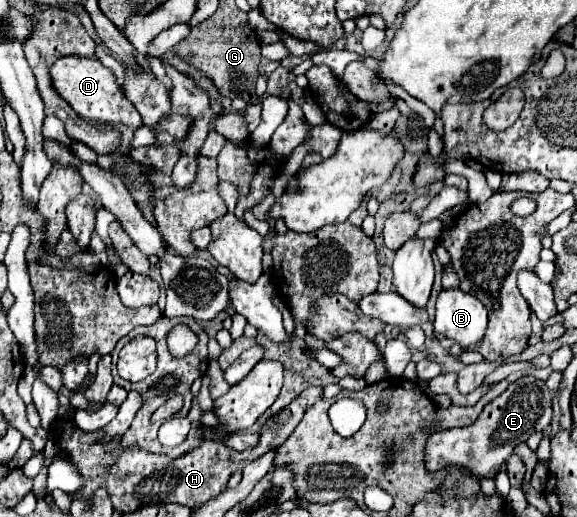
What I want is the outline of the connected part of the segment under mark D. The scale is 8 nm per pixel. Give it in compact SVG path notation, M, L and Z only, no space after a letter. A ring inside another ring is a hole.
M62 56L50 68L52 84L58 94L86 120L100 122L100 124L124 124L130 128L140 128L142 116L134 108L134 104L124 96L120 86L116 84L116 76L110 68L104 68L100 60L88 60L80 56Z

